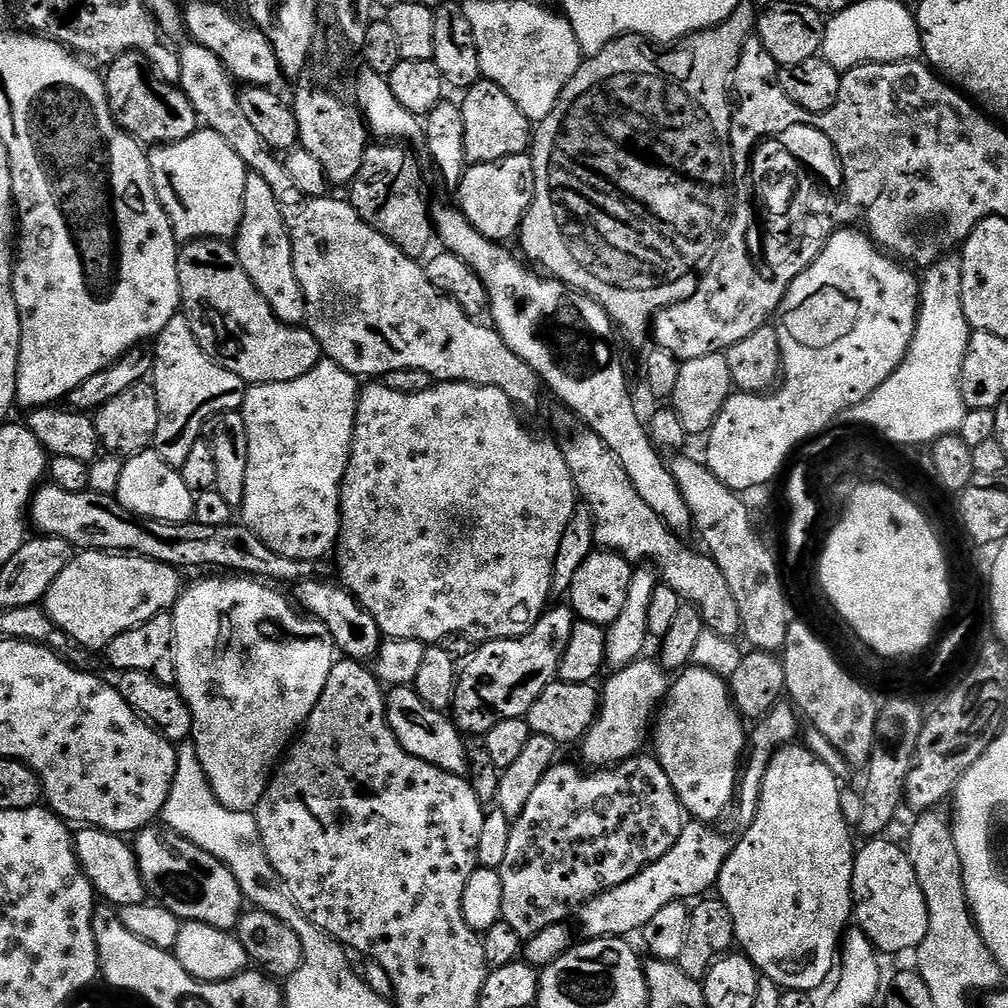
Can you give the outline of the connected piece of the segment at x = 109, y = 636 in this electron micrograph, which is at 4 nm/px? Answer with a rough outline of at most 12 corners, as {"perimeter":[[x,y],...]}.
{"perimeter":[[84,550],[42,607],[104,650],[180,599],[177,569]]}

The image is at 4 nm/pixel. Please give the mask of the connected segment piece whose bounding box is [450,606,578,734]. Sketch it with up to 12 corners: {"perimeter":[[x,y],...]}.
{"perimeter":[[549,607],[525,636],[481,643],[456,681],[461,733],[527,717],[578,617]]}

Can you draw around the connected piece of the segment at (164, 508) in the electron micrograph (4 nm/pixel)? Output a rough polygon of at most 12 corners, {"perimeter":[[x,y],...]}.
{"perimeter":[[155,450],[127,457],[116,501],[187,524],[195,495]]}

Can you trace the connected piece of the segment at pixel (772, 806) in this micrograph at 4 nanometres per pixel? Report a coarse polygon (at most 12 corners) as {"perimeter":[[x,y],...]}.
{"perimeter":[[772,753],[718,898],[761,977],[815,993],[853,919],[842,784]]}

